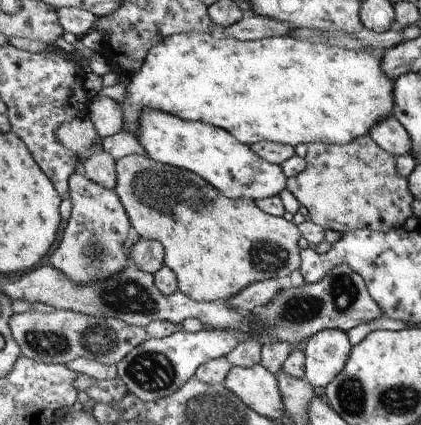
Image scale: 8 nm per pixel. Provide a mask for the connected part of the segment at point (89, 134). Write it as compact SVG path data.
M84 116L63 122L57 128L57 140L73 153L87 152L99 140L99 136L91 120Z

